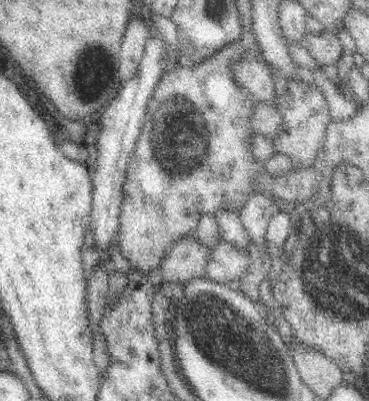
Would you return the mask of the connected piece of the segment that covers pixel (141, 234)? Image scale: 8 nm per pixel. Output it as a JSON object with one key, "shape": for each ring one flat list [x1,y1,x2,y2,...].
{"shape":[[234,41,194,69,175,64,173,71,161,77,148,99,140,133,126,159,116,241,134,270,148,273,157,267,172,241,184,235,194,235,194,227,202,214,214,215,218,209,240,209,256,190,252,179,269,172,258,164,248,148,248,135,252,133,248,119,254,99,231,76,229,66,238,55,247,54,240,42]]}

